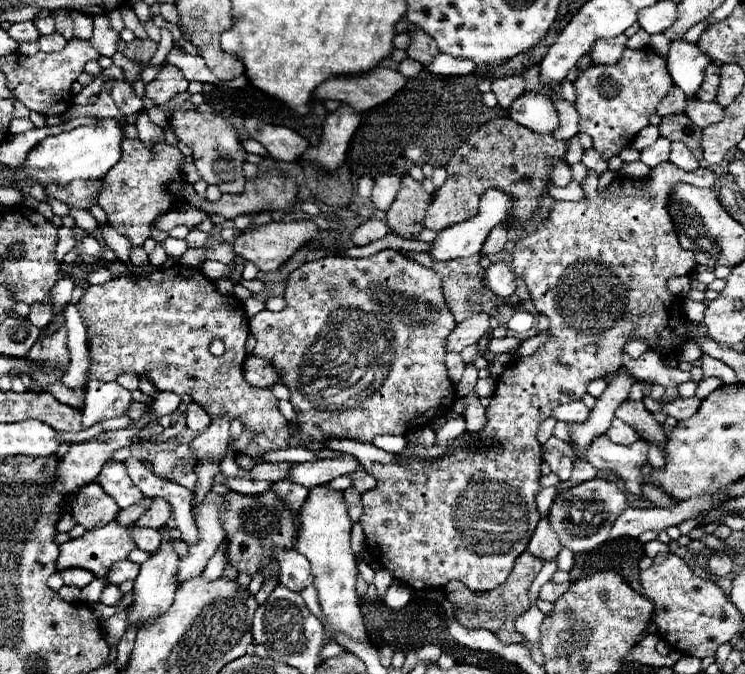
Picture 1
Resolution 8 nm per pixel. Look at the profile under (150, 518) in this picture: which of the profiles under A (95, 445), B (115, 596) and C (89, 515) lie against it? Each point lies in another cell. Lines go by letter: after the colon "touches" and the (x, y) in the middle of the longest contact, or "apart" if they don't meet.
A: apart
B: apart
C: apart

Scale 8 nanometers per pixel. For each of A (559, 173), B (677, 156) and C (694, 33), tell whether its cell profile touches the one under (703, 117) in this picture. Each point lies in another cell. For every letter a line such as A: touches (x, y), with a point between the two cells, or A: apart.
A: apart
B: apart
C: apart

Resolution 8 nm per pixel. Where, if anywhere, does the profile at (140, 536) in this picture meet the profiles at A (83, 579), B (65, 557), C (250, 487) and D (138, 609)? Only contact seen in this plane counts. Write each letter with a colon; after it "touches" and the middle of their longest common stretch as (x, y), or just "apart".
A: apart
B: touches (131, 537)
C: apart
D: touches (159, 542)

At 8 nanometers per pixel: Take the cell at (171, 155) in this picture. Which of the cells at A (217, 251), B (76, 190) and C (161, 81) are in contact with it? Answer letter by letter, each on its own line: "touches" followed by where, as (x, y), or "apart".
A: apart
B: touches (98, 191)
C: apart

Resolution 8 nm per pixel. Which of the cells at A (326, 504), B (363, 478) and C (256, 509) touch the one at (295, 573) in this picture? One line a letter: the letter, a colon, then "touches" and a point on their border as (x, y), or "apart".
A: touches (308, 562)
B: apart
C: touches (275, 558)

